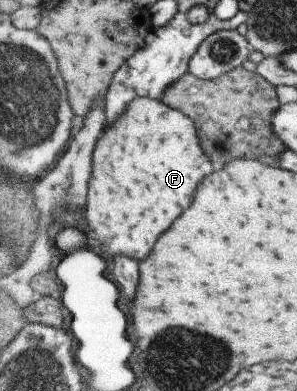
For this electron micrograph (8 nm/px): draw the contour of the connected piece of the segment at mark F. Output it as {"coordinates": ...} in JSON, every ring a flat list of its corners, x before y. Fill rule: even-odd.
{"coordinates":[[143,96,133,99,127,111,113,121,97,142,85,211,86,229,92,241,101,241,105,255,125,255,145,261,159,237,191,207,195,187,213,173,211,159,203,153,199,131,189,115,169,107,162,99]]}

